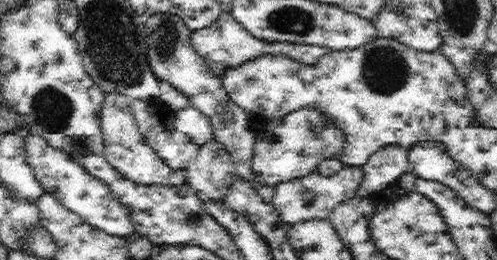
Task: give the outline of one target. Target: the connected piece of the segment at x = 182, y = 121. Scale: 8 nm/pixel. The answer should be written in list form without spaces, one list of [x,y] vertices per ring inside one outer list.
[[[194,106],[174,112],[173,125],[176,131],[188,135],[196,145],[206,146],[217,141],[210,117]]]

